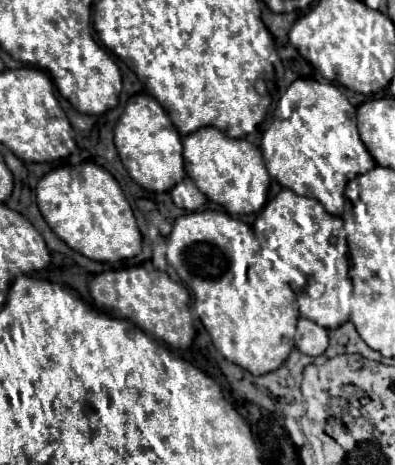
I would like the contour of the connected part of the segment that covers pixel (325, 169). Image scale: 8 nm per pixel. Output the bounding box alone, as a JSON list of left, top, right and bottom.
[261,78,375,216]

